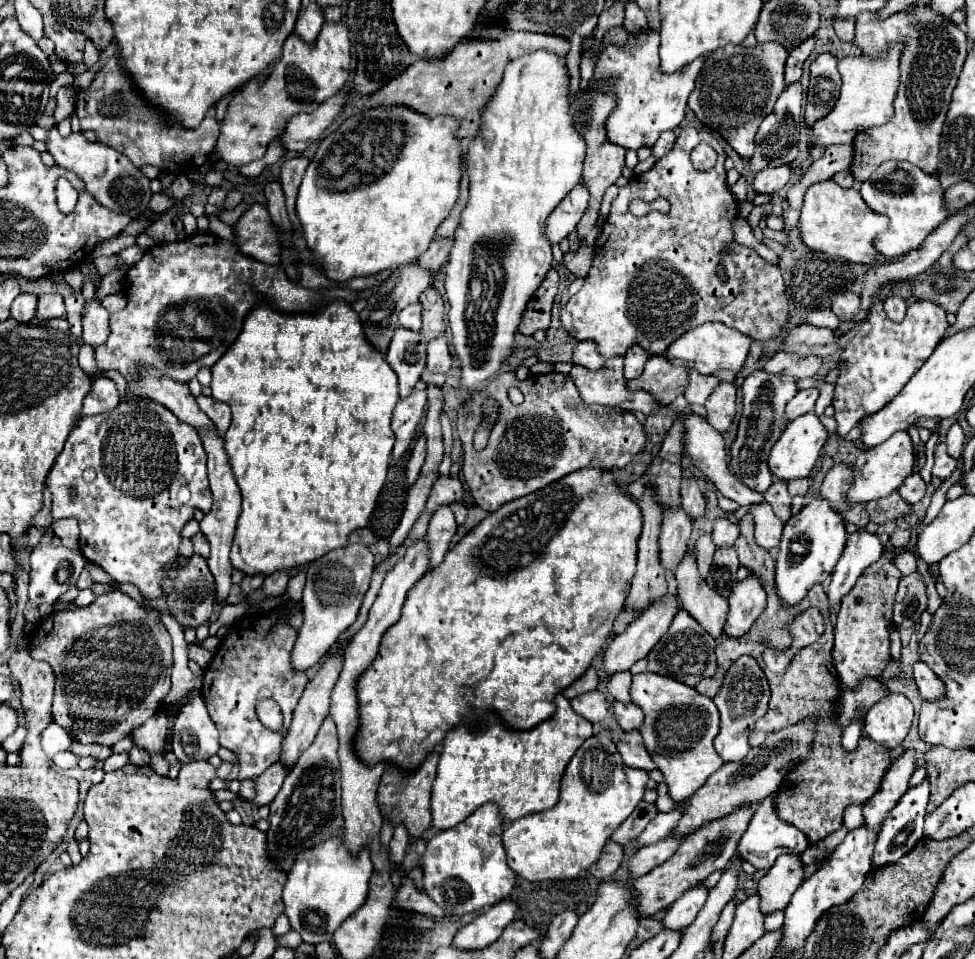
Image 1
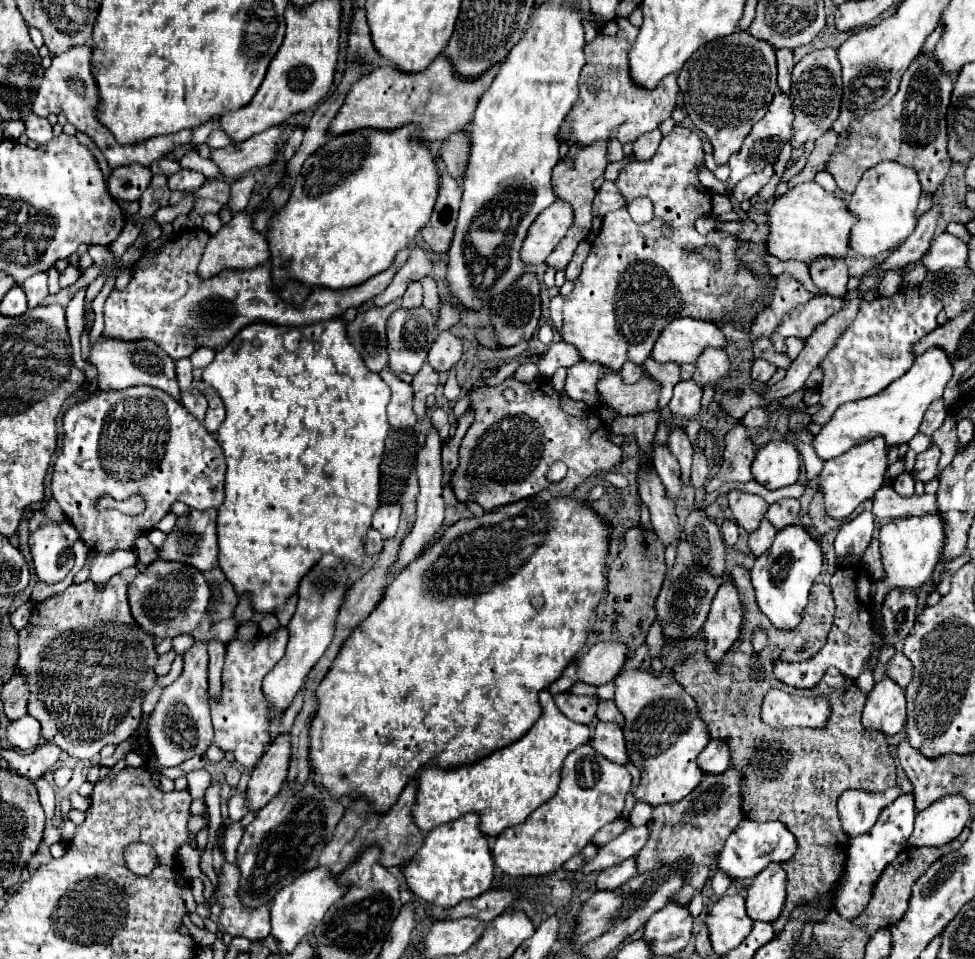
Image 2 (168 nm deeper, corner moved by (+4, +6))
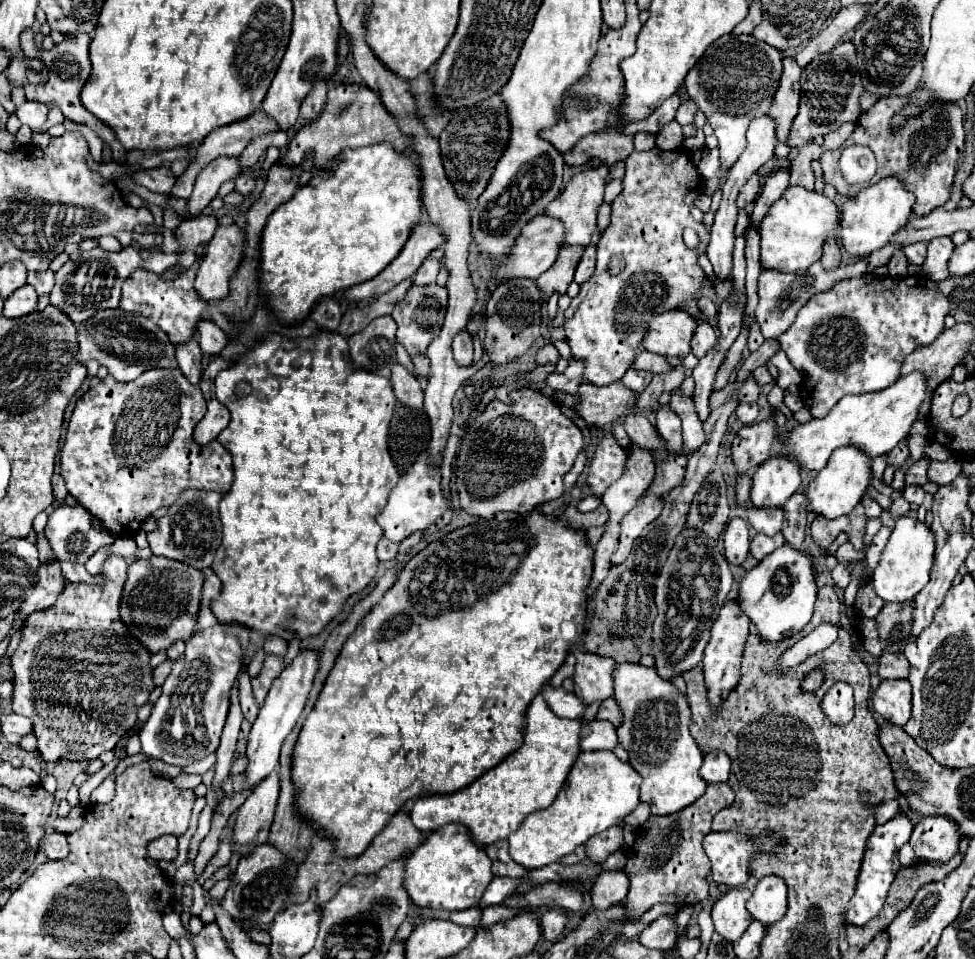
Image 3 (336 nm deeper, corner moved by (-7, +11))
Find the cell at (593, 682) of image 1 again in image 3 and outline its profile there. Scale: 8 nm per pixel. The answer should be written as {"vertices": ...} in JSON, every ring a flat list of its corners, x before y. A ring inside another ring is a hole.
{"vertices":[[569,653,567,659,565,659,565,663,561,665,561,669,551,677,549,685,551,685,551,687,561,687,561,683,563,683,567,677,573,677,573,673,575,673,575,657]]}

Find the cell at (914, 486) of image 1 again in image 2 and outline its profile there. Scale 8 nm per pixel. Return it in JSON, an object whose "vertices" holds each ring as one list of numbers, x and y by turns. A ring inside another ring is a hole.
{"vertices":[[900,474,900,476,894,480,892,488,894,488,900,496,914,496,914,480,912,480,910,474]]}

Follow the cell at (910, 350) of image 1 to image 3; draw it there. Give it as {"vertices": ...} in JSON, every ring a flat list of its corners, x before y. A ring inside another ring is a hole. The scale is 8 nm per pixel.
{"vertices":[[871,275,843,279,827,293,811,297,797,313,793,325,779,337,781,349,797,371,805,371,807,379,801,389,805,409,813,417,825,417,835,403,845,395,859,395,881,391,901,377,903,359,919,345,931,343,945,329,945,315,949,313,949,299,937,289,937,283,925,275,911,275,907,279,873,279]]}

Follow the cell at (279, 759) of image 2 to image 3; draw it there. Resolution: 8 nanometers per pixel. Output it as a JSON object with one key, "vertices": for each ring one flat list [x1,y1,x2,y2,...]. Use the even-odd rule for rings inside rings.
{"vertices":[[273,771,265,777,249,799,237,811,233,849,241,849,241,855,247,855,255,845,267,841,269,827,273,823,275,805,279,797,279,773]]}

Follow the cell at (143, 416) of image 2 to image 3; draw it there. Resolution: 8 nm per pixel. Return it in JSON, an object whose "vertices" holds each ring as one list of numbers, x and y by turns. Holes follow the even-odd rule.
{"vertices":[[149,369,147,373,143,373,141,377,137,377,135,381,131,383,119,383,115,381,111,375,107,375,105,379,101,379,101,383,93,389,89,389,85,395,81,395,75,403,75,409,73,409,73,415,71,415,71,421,69,421,69,427,67,427,67,435,65,435,65,445,61,449,61,477,65,479,65,485,67,485,67,491,69,495,73,495,93,517,97,517,101,521,101,525,113,533,115,537,133,537,131,533,137,533,141,523,153,515,157,509,165,507,165,505,171,505,171,501,177,501,179,495,187,489,205,489,205,491,217,491,217,493,227,493,233,485,233,479,235,479,235,473,233,473,233,457,227,449,223,447,213,447,213,445,197,445,195,439,193,439,193,429,195,425,205,417,205,411,207,411,207,401,205,397,201,395,201,389,191,385,183,373,179,369]]}

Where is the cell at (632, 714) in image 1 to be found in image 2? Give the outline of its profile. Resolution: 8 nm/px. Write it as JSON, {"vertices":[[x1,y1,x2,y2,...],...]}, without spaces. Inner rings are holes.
{"vertices":[[600,702,598,710,596,710,596,718,604,720,604,722,616,722,616,724,624,724,624,716,620,714,620,710,616,708,616,704,610,702]]}

